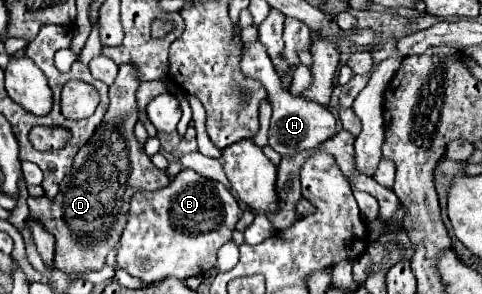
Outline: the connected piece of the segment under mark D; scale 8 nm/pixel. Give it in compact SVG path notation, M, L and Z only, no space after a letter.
M132 64L120 66L118 78L108 92L110 106L90 142L78 150L70 174L60 182L56 198L28 198L30 216L54 234L54 266L50 268L66 274L100 270L108 250L116 246L122 236L130 198L140 190L160 190L170 182L170 178L150 162L134 136L134 124L138 120L138 86L136 68Z

